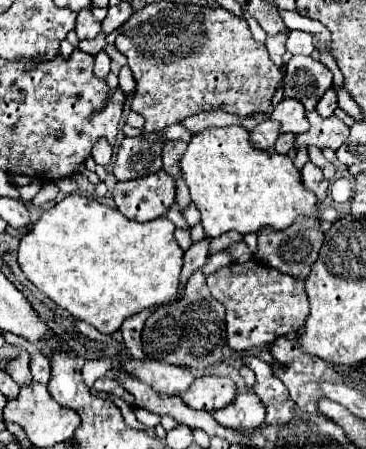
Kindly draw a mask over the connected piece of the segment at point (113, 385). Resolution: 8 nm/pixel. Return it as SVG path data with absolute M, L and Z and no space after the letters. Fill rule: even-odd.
M108 376L100 378L100 380L96 380L94 388L96 388L96 390L100 390L100 392L116 394L116 396L120 396L122 400L126 400L130 406L134 406L134 396L132 396L128 390L124 390L124 388L120 386L120 382L118 382L118 380L114 380L114 378L108 378Z

